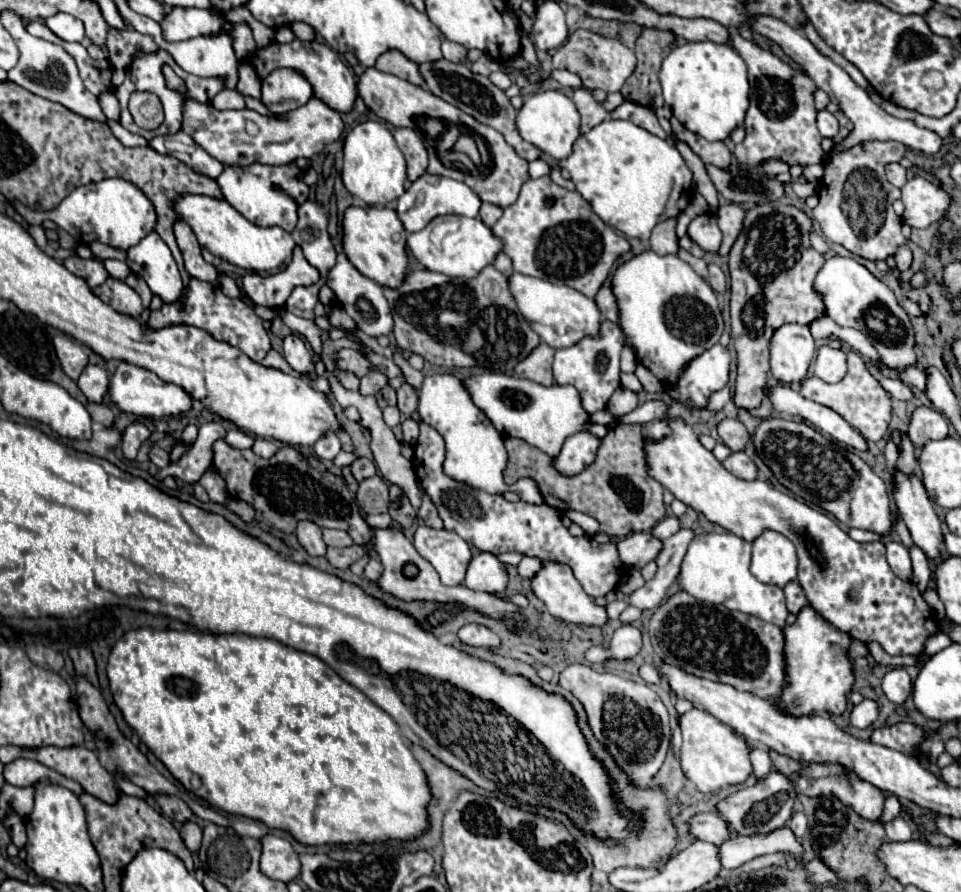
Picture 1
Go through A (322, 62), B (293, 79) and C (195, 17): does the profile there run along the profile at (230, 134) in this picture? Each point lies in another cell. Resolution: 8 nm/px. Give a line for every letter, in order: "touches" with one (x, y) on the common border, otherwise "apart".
A: touches (326, 104)
B: touches (295, 108)
C: apart

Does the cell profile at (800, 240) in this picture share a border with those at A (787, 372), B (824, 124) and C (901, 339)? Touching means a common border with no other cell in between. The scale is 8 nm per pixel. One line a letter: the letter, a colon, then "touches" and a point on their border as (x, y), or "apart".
A: touches (772, 335)
B: apart
C: touches (816, 291)

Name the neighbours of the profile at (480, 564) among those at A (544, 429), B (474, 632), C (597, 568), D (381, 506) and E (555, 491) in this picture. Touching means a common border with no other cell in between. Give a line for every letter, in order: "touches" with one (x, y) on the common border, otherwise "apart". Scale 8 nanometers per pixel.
A: apart
B: apart
C: touches (486, 551)
D: apart
E: apart

